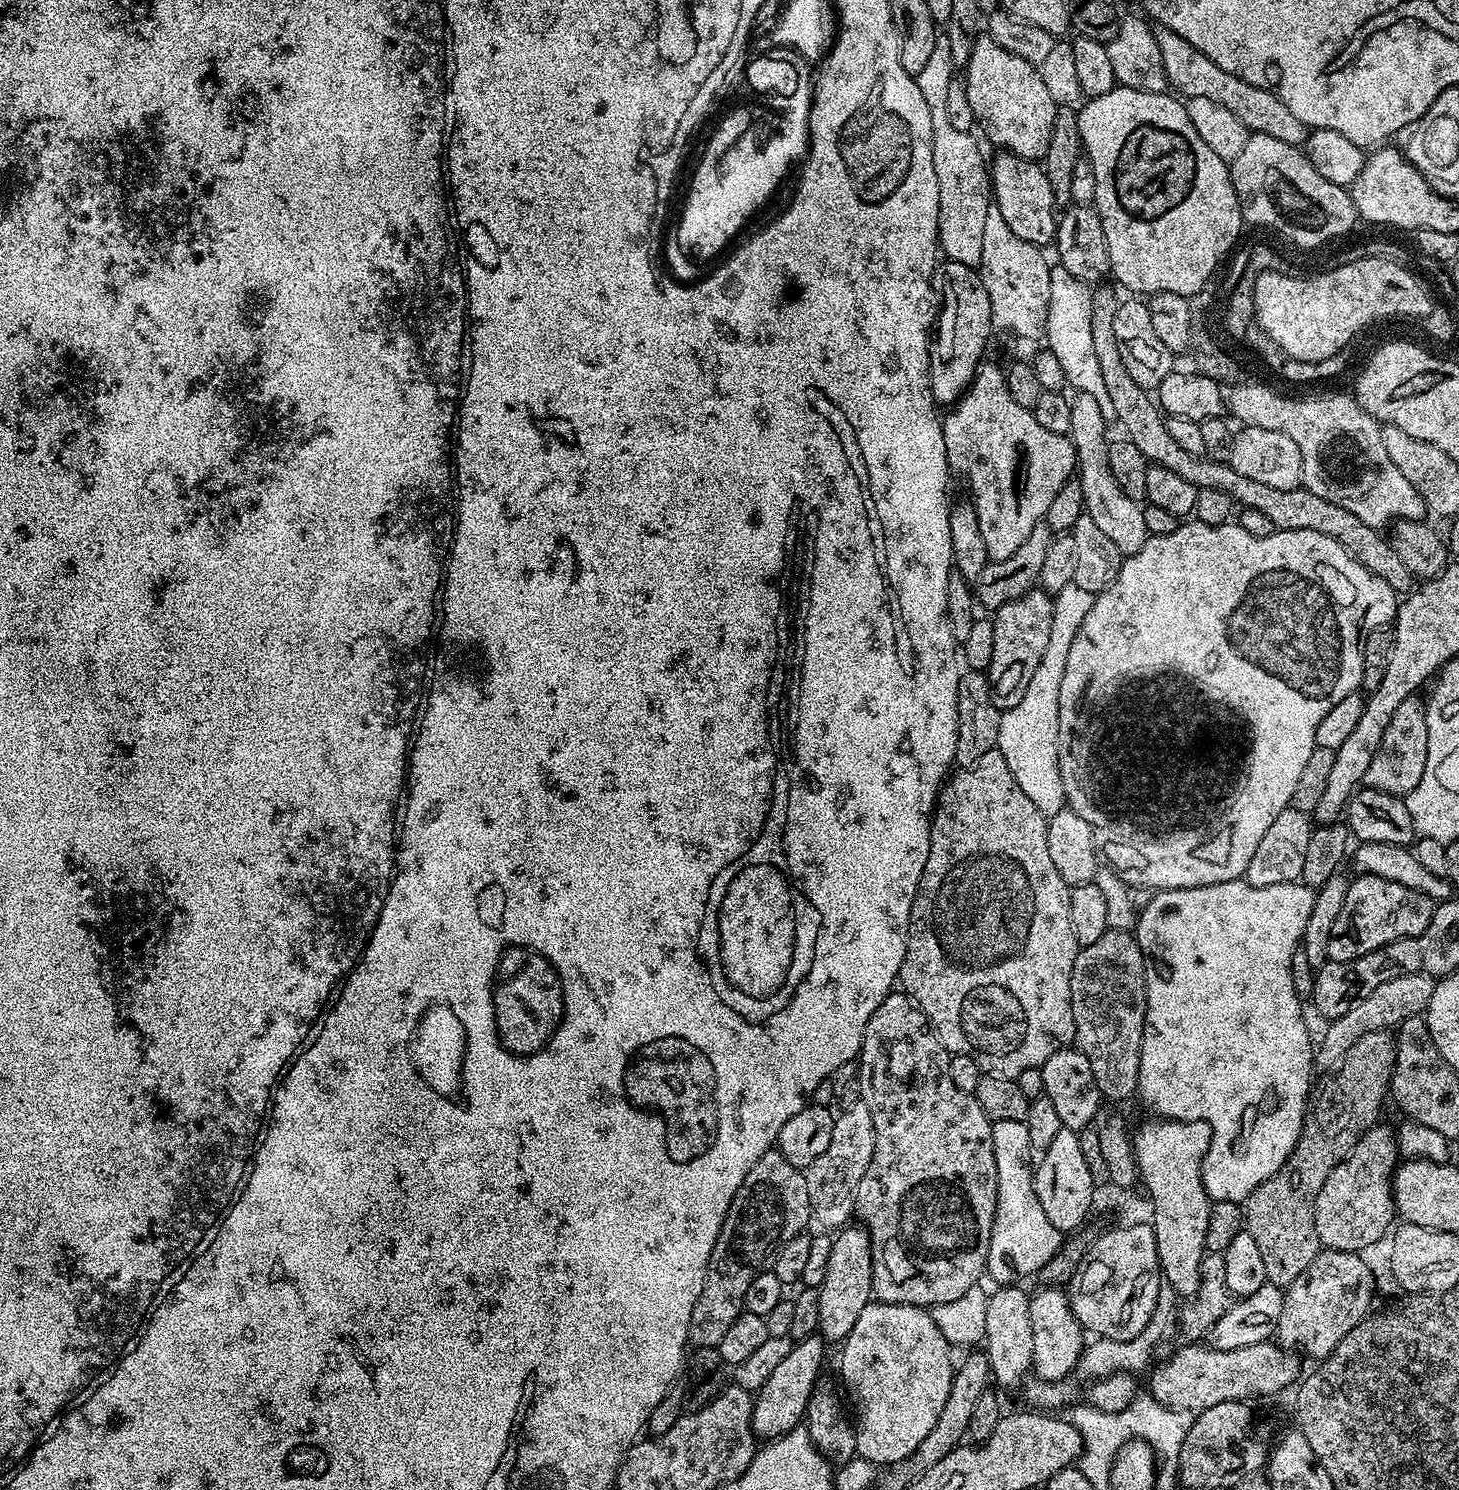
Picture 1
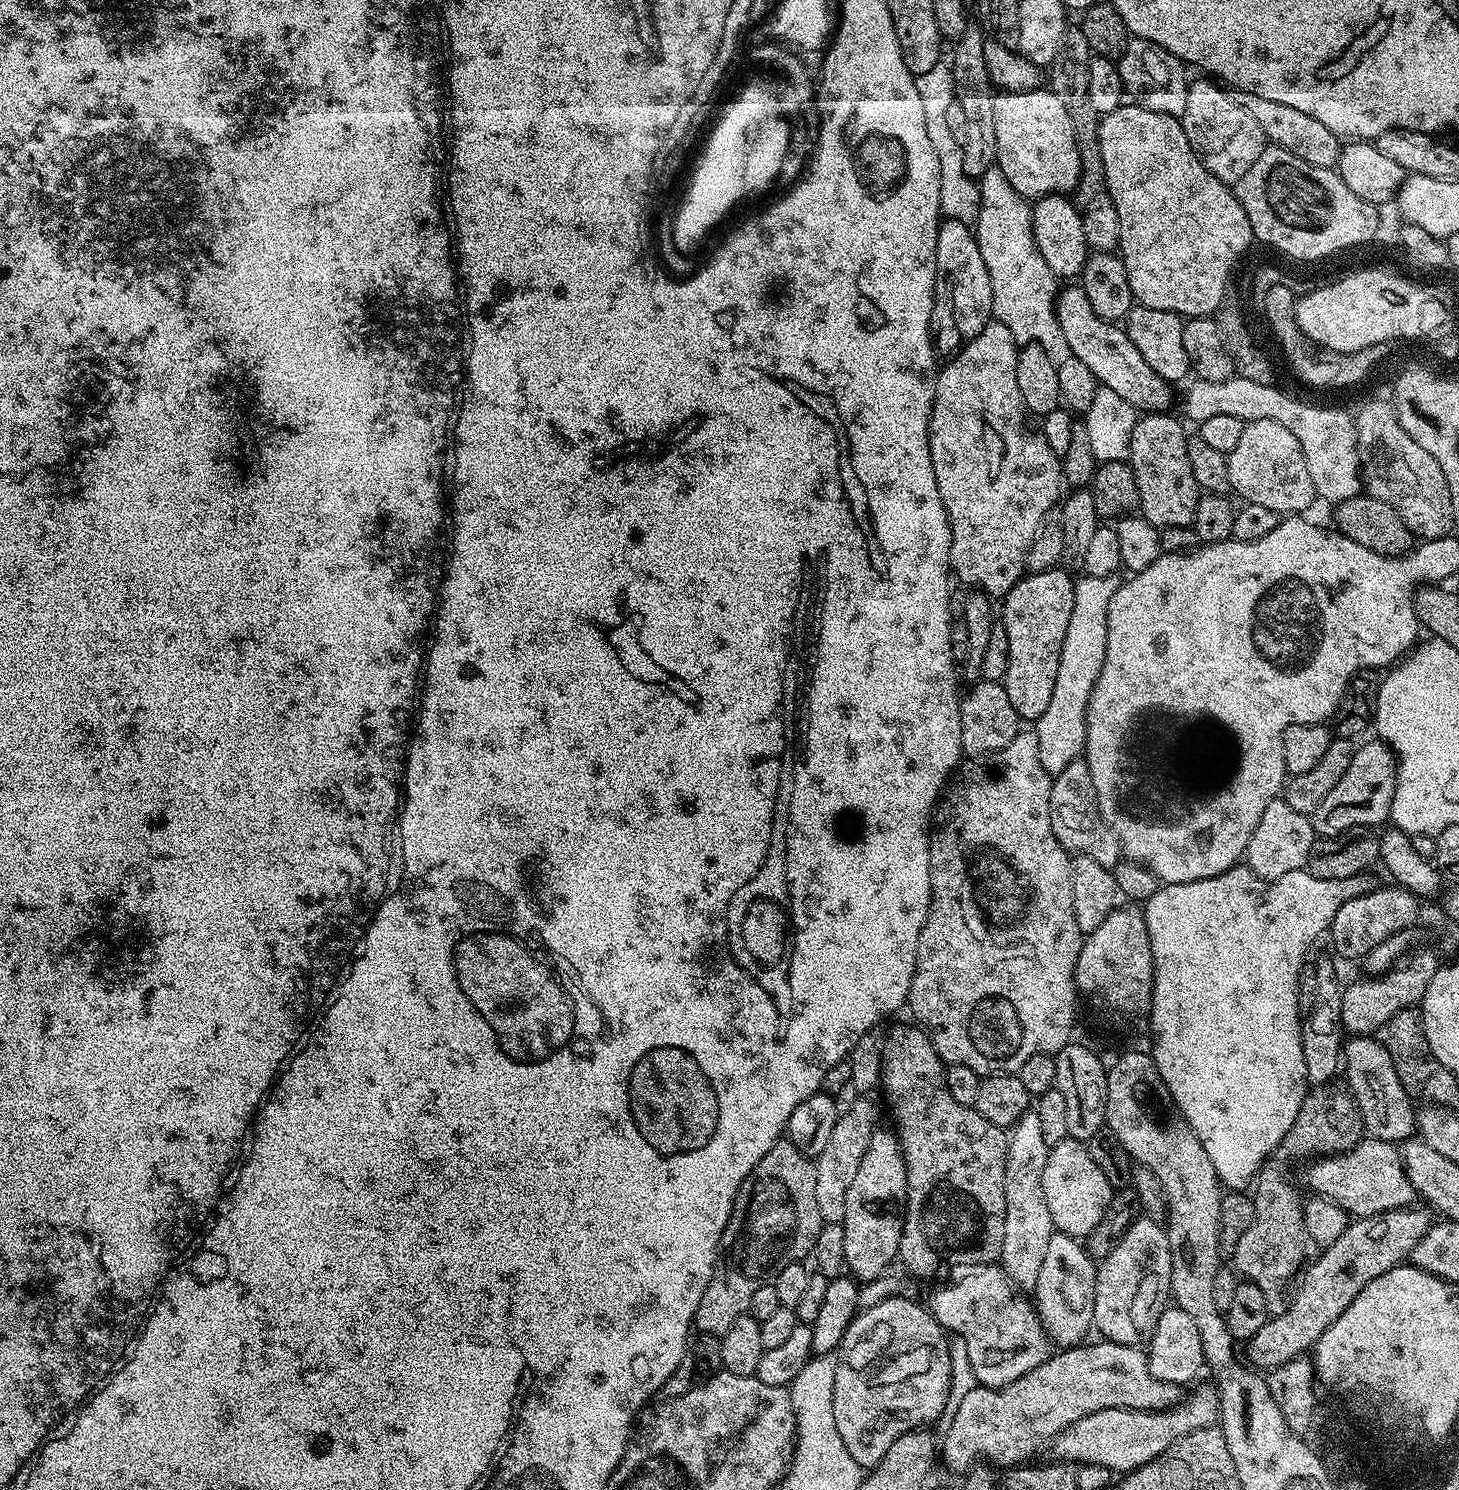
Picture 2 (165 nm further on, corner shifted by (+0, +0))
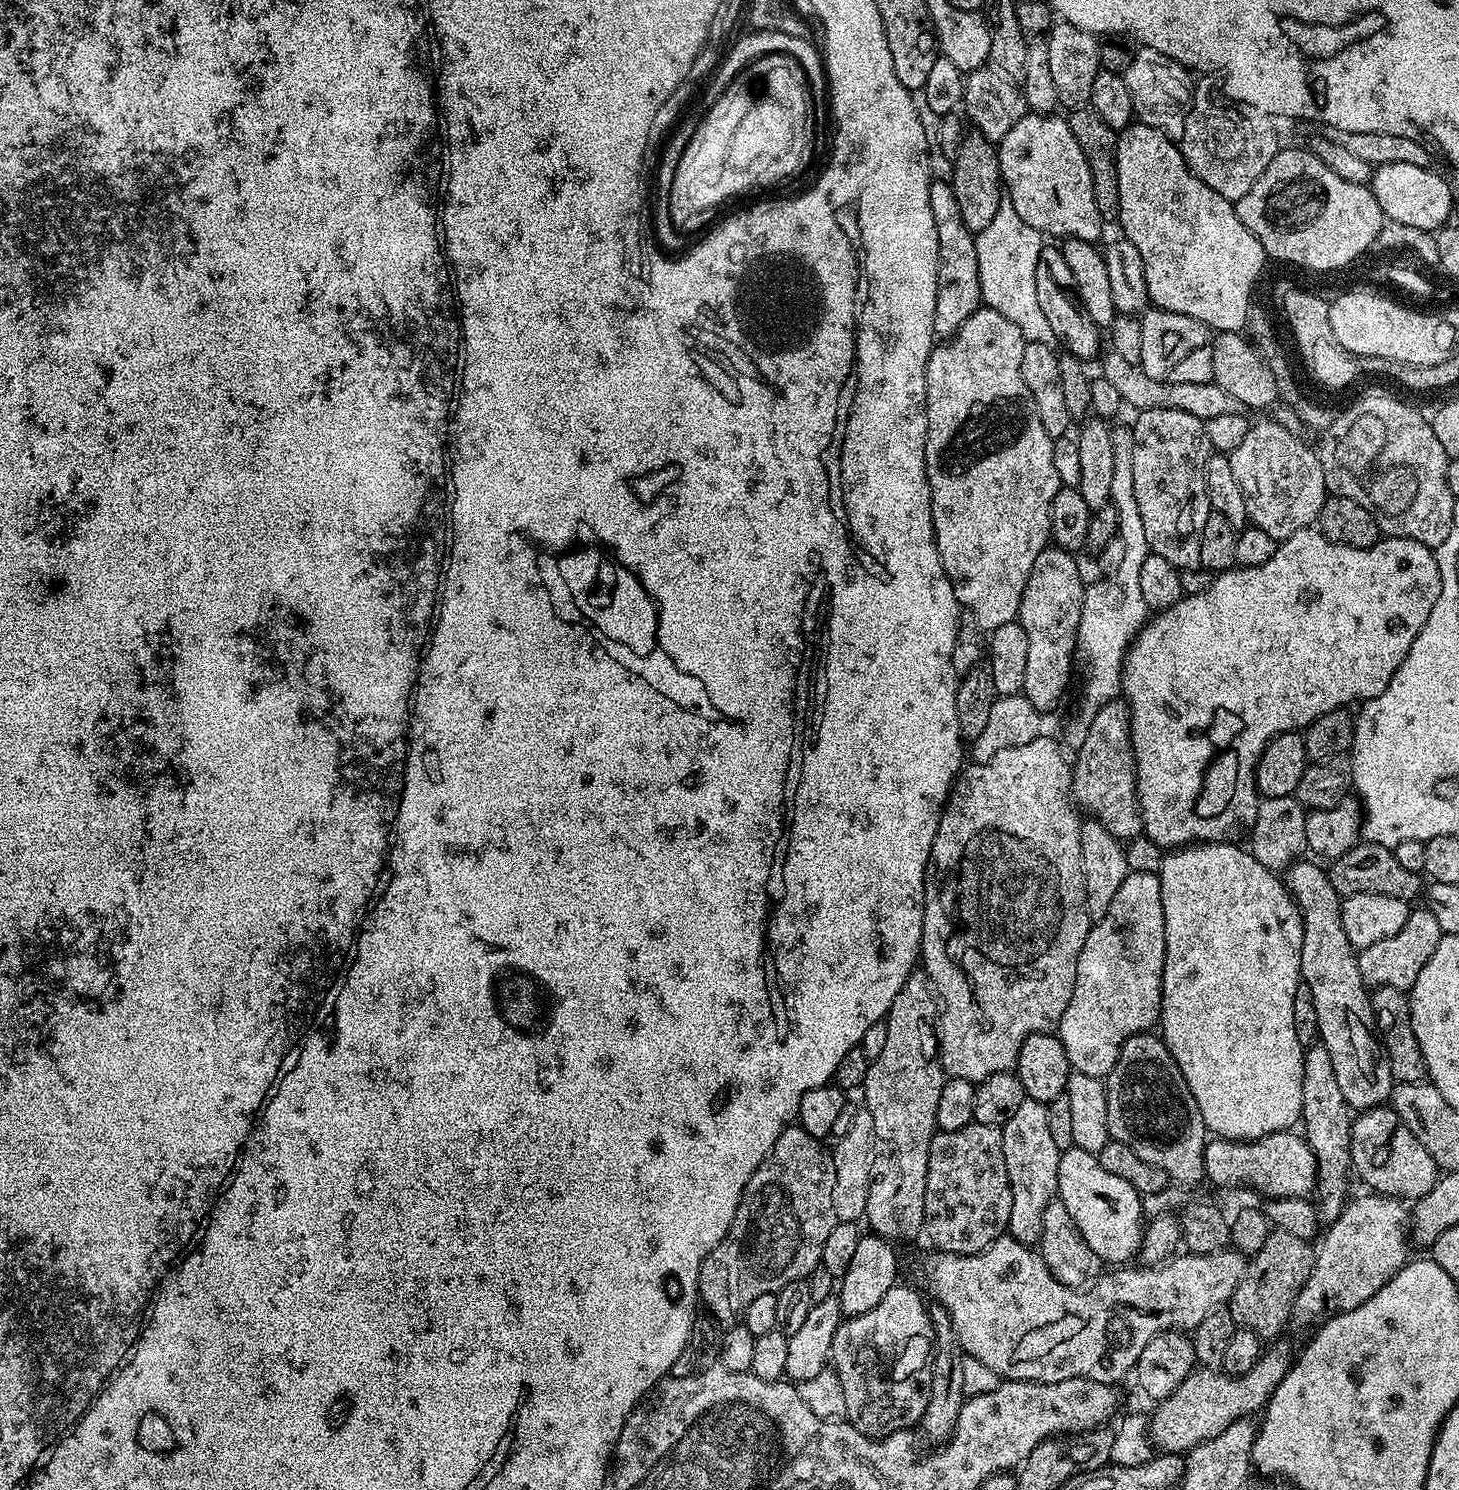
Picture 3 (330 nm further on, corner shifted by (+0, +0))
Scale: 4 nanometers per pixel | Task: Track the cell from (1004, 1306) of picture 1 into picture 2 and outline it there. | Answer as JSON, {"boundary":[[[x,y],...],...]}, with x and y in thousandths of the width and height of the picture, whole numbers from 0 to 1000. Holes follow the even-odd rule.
{"boundary":[[[705,745],[697,754],[694,755],[691,763],[691,774],[690,774],[690,791],[688,801],[690,801],[690,828],[687,828],[687,842],[685,848],[688,854],[700,868],[705,868],[709,865],[711,855],[714,853],[714,846],[722,826],[720,812],[717,809],[717,803],[714,802],[714,785],[717,785],[718,777],[717,766],[714,764],[714,758],[711,748]]]}

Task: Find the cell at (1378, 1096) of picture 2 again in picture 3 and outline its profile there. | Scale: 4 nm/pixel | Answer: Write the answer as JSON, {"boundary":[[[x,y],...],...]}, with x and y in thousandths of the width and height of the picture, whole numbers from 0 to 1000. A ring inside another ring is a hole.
{"boundary":[[[892,576],[888,579],[885,580],[881,583],[881,593],[883,599],[888,604],[890,611],[892,613],[892,646],[891,646],[891,656],[893,660],[898,662],[898,668],[901,670],[901,678],[903,681],[903,695],[909,702],[909,705],[912,705],[912,713],[914,713],[914,721],[917,723],[917,730],[920,732],[920,737],[923,737],[925,744],[937,745],[938,744],[944,744],[952,740],[954,734],[954,719],[953,718],[953,713],[951,708],[949,706],[949,702],[946,699],[945,695],[943,692],[943,684],[940,680],[940,670],[939,668],[938,661],[935,660],[934,656],[934,651],[931,651],[931,639],[927,636],[925,630],[923,630],[923,624],[920,622],[920,611],[918,610],[918,605],[920,603],[918,599],[914,597],[914,595],[912,592],[910,585],[907,582],[904,583],[899,577]]]}

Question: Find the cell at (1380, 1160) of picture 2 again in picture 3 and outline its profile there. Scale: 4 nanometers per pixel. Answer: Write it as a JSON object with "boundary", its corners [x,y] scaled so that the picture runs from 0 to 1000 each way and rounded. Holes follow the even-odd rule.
{"boundary":[[[890,759],[868,761],[862,765],[831,764],[825,768],[825,789],[827,794],[836,797],[859,797],[866,804],[900,802],[902,797],[902,778]]]}

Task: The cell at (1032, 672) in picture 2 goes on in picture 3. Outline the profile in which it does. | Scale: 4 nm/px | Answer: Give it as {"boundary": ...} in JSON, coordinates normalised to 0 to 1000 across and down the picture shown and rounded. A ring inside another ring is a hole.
{"boundary":[[[719,366],[709,374],[709,380],[706,383],[706,388],[703,391],[703,396],[700,396],[700,404],[698,417],[700,423],[703,423],[703,432],[706,434],[703,438],[703,458],[700,466],[705,469],[714,479],[721,478],[729,470],[732,464],[732,458],[735,455],[735,440],[739,438],[737,426],[742,415],[742,401],[744,389],[740,387],[740,381],[737,379],[738,374],[735,371],[723,366]]]}

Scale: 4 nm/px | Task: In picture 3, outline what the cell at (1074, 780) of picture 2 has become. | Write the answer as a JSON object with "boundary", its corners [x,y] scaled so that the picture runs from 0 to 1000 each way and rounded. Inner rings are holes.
{"boundary":[[[770,469],[761,470],[758,474],[750,479],[747,485],[747,490],[744,490],[744,498],[737,503],[736,509],[734,511],[735,517],[735,536],[738,543],[746,544],[745,547],[752,550],[755,555],[761,557],[764,562],[772,565],[780,562],[783,559],[783,549],[781,548],[781,539],[779,535],[779,509],[776,505],[776,493],[775,491],[775,481],[773,473]]]}

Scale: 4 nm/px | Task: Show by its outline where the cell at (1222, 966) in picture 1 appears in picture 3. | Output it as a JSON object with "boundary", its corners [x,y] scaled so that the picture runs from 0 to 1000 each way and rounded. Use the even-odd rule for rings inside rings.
{"boundary":[[[820,565],[811,569],[801,571],[798,574],[794,584],[795,594],[796,595],[796,611],[798,611],[798,621],[799,621],[799,638],[798,638],[798,653],[796,654],[796,672],[795,673],[795,683],[794,685],[794,693],[798,699],[798,701],[802,705],[807,718],[810,718],[810,723],[813,723],[813,729],[816,729],[816,734],[818,734],[818,740],[821,740],[821,745],[824,745],[825,754],[831,763],[840,765],[862,765],[868,761],[874,760],[881,760],[886,756],[886,754],[891,752],[892,745],[892,721],[894,720],[894,701],[890,699],[890,694],[887,694],[887,664],[890,664],[892,660],[891,646],[892,646],[892,613],[890,611],[888,604],[883,599],[882,593],[877,591],[873,583],[865,581],[862,576],[858,574],[855,568],[849,569],[847,565]]]}

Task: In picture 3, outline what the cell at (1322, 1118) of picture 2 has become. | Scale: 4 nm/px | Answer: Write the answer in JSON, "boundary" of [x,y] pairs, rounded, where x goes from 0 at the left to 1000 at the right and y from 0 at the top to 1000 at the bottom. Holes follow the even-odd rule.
{"boundary":[[[881,826],[870,826],[865,839],[862,839],[855,846],[853,856],[849,860],[847,867],[843,873],[844,884],[847,885],[848,889],[851,891],[856,891],[861,895],[864,900],[872,901],[875,896],[879,893],[886,886],[886,877],[892,866],[894,861],[898,858],[898,852],[902,846],[902,841],[900,836],[892,831],[887,831],[887,828],[881,828]]]}

